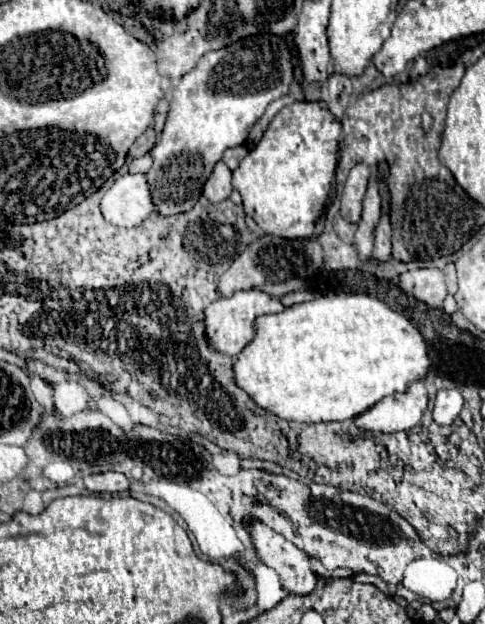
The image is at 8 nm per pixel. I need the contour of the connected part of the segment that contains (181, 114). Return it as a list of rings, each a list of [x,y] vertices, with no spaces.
[[[245,37],[239,43],[203,55],[175,85],[165,127],[149,151],[153,165],[147,171],[147,181],[157,213],[167,217],[193,209],[223,151],[247,141],[249,131],[267,105],[287,95],[293,79],[291,53],[283,37]]]

